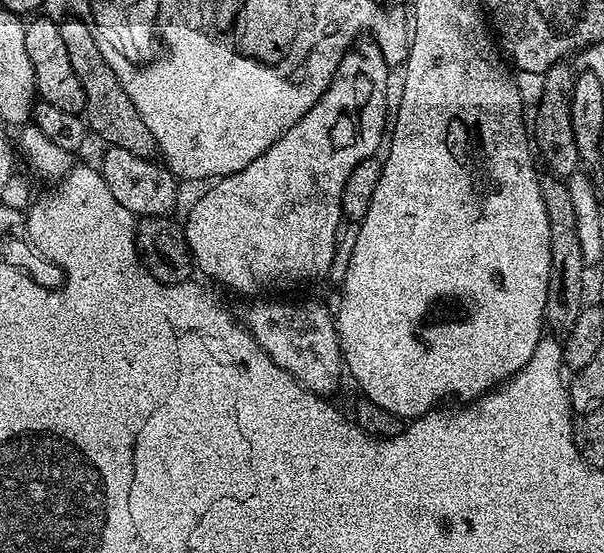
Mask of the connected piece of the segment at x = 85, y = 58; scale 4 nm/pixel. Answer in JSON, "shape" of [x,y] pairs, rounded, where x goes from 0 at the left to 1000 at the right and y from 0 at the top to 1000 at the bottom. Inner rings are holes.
{"shape":[[[113,31],[99,42],[103,76],[109,81],[109,98],[116,103],[116,118],[123,118],[123,132],[129,132],[129,146],[136,146],[136,161],[142,168],[137,213],[142,230],[166,251],[174,251],[179,266],[200,266],[227,280],[230,288],[252,288],[260,278],[262,268],[255,255],[255,241],[242,233],[242,219],[222,197],[222,183],[202,161],[195,146],[194,123],[180,107],[169,103],[162,89],[162,74],[156,74],[156,60],[141,42],[124,31]]]}

